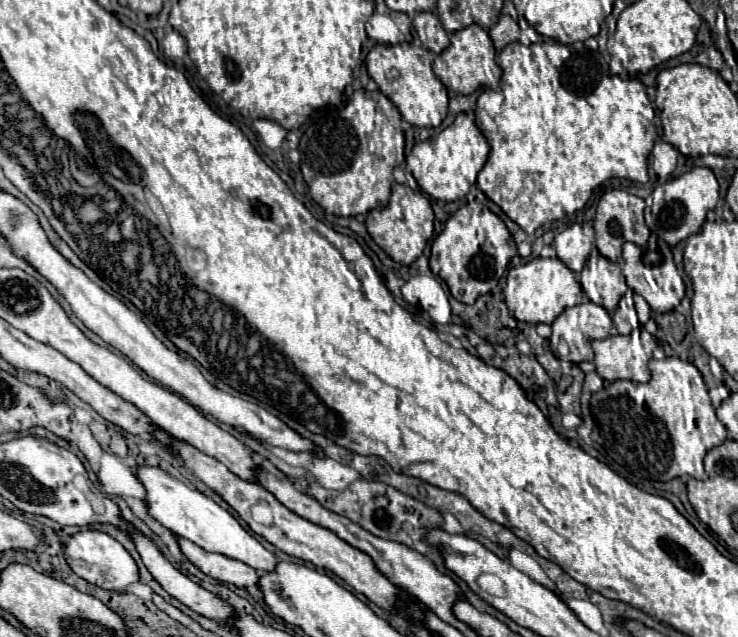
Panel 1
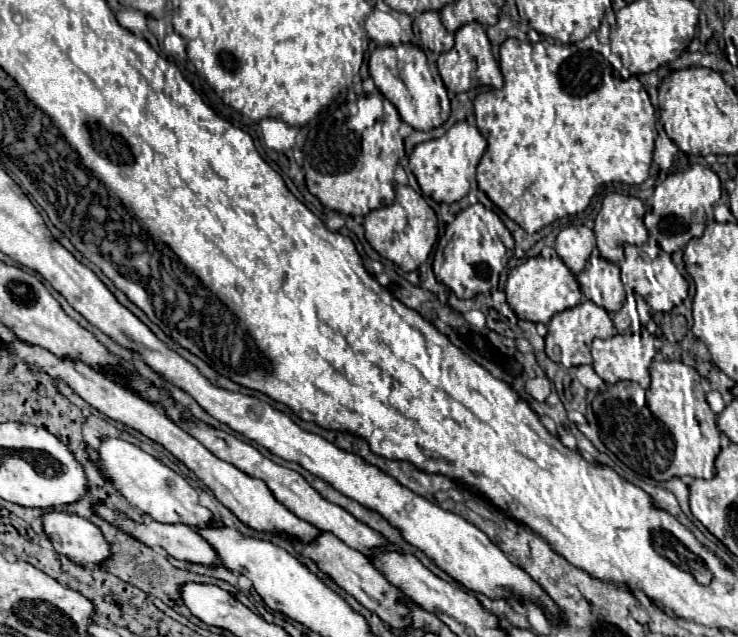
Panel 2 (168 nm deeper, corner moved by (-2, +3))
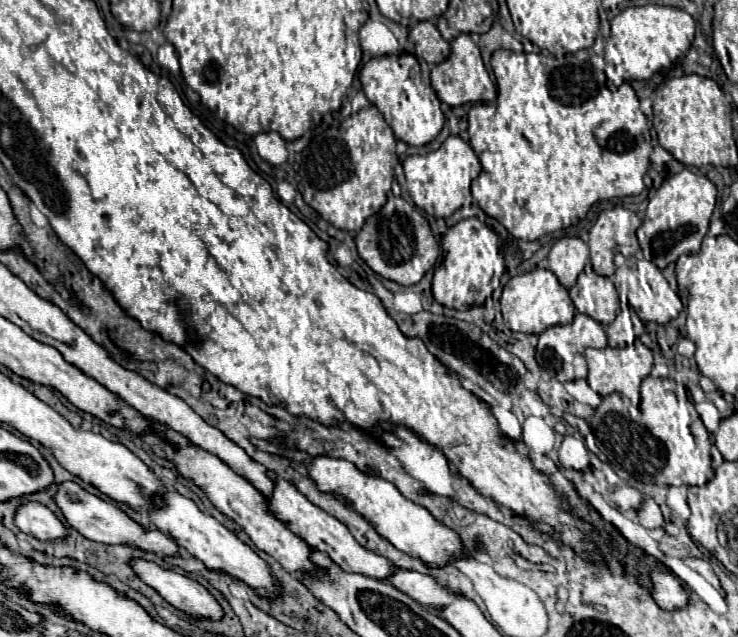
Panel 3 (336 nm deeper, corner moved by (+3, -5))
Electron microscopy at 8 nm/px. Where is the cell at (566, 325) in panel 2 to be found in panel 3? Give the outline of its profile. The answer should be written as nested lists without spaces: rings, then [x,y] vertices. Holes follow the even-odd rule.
[[[575,314],[575,320],[565,326],[551,326],[539,336],[537,344],[537,364],[547,378],[557,378],[559,382],[565,380],[581,380],[587,378],[587,364],[585,364],[585,348],[605,348],[607,336],[599,322],[585,314]]]

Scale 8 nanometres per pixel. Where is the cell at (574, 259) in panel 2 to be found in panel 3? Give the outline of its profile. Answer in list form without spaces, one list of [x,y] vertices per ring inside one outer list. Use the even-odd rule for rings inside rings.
[[[561,238],[549,252],[549,268],[561,286],[571,288],[589,260],[589,246],[581,238]]]

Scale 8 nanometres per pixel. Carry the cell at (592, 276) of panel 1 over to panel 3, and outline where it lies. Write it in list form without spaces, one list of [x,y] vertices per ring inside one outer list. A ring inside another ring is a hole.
[[[591,264],[579,274],[577,284],[569,290],[569,296],[577,312],[591,316],[603,326],[609,326],[619,310],[619,296],[611,278],[595,274]]]

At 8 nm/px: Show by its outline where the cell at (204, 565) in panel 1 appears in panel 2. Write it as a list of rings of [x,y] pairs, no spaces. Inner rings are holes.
[[[96,506],[96,512],[100,516],[104,516],[106,520],[112,520],[118,528],[122,528],[124,532],[136,536],[140,542],[148,544],[148,546],[160,546],[164,548],[170,556],[178,558],[178,560],[186,560],[186,562],[194,562],[194,564],[202,564],[202,566],[208,566],[208,568],[218,568],[222,566],[220,564],[220,556],[216,556],[216,550],[192,528],[188,528],[186,524],[160,524],[160,522],[150,522],[150,524],[136,524],[132,520],[128,520],[124,514],[116,512],[116,510],[110,510],[106,506]]]

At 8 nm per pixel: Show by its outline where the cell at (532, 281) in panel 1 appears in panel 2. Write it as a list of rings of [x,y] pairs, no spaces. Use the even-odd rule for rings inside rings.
[[[534,256],[534,258],[528,258],[524,264],[509,269],[506,300],[518,318],[548,324],[554,314],[574,308],[582,300],[582,292],[574,274],[558,256],[554,258]]]

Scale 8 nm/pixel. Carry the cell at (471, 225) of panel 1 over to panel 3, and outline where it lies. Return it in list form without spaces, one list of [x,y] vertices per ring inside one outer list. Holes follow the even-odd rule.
[[[467,218],[457,222],[441,240],[443,262],[433,276],[433,296],[439,304],[455,310],[467,310],[481,306],[499,288],[501,276],[505,272],[503,254],[499,250],[499,238],[477,218]]]

